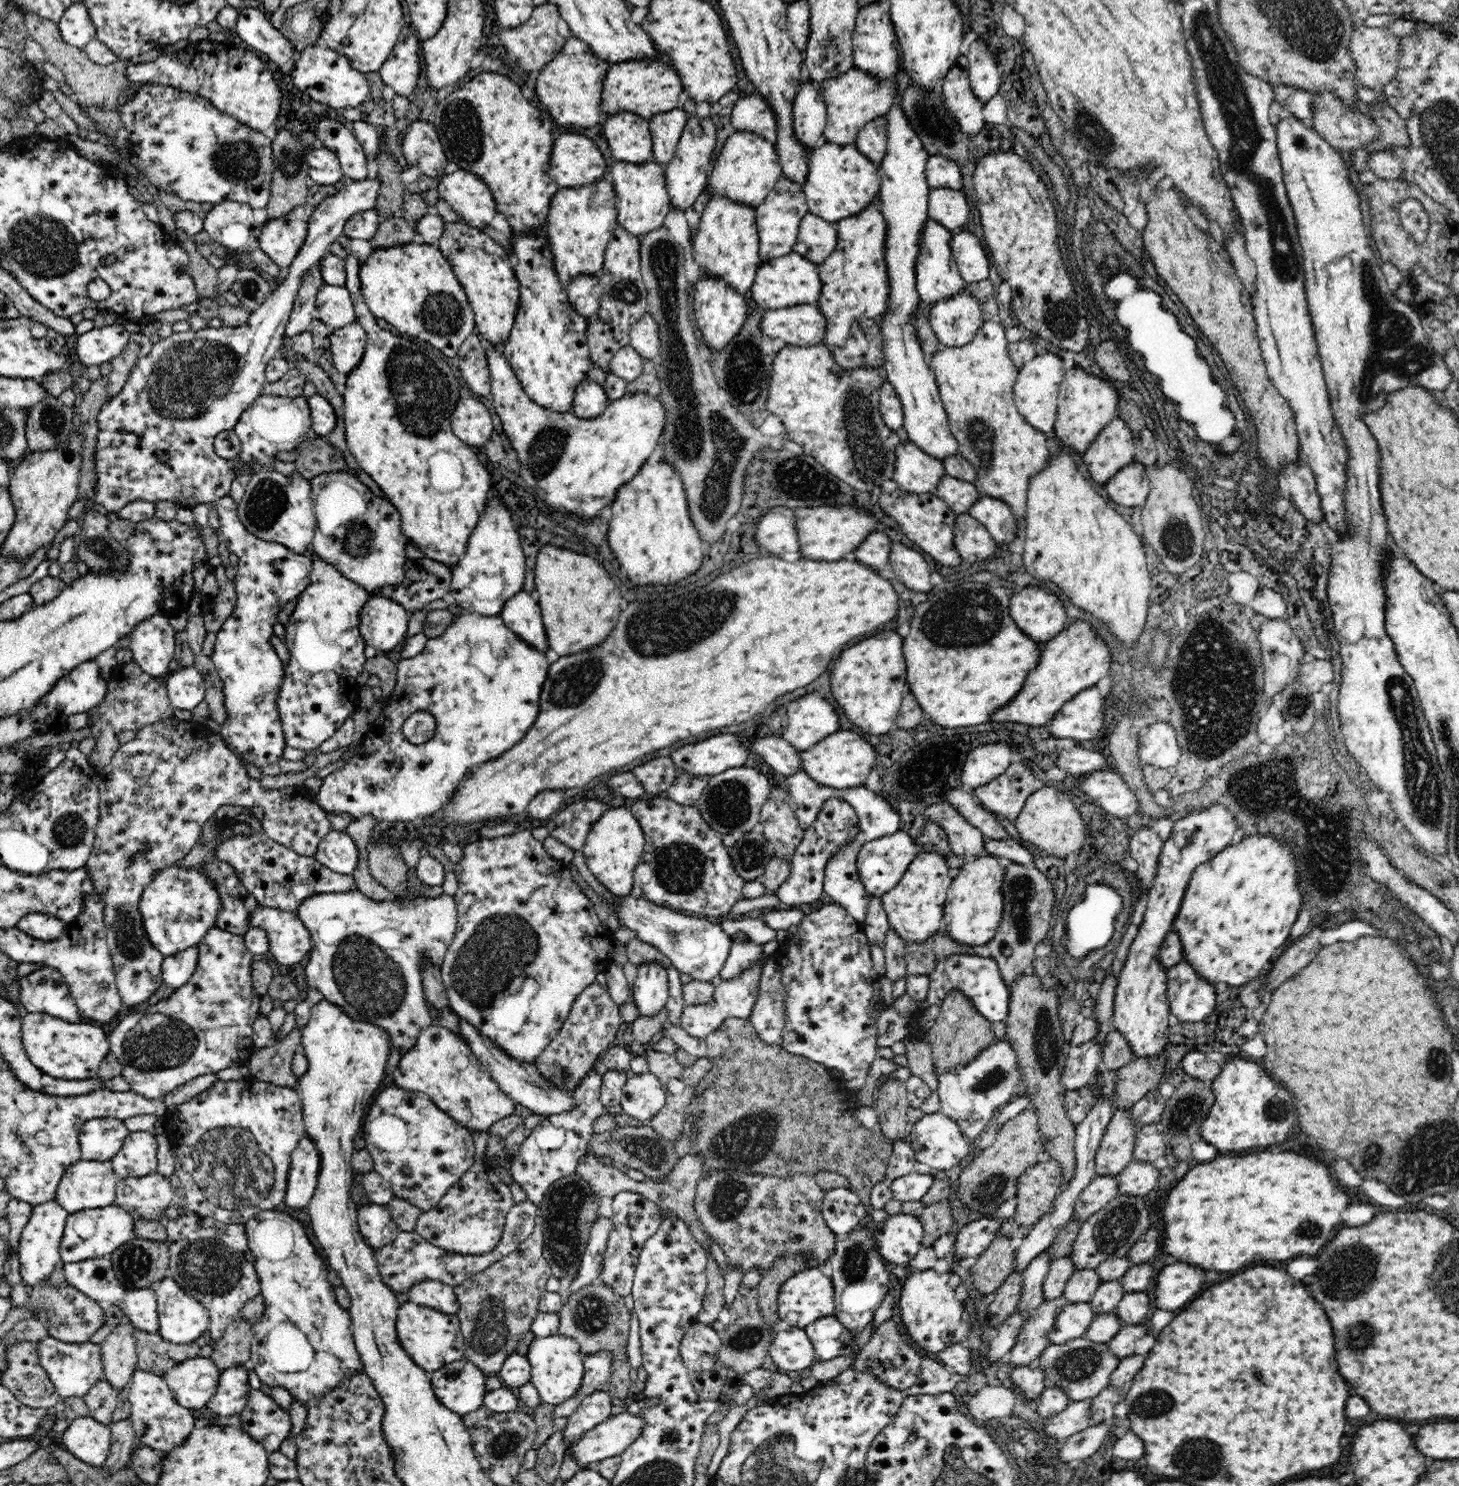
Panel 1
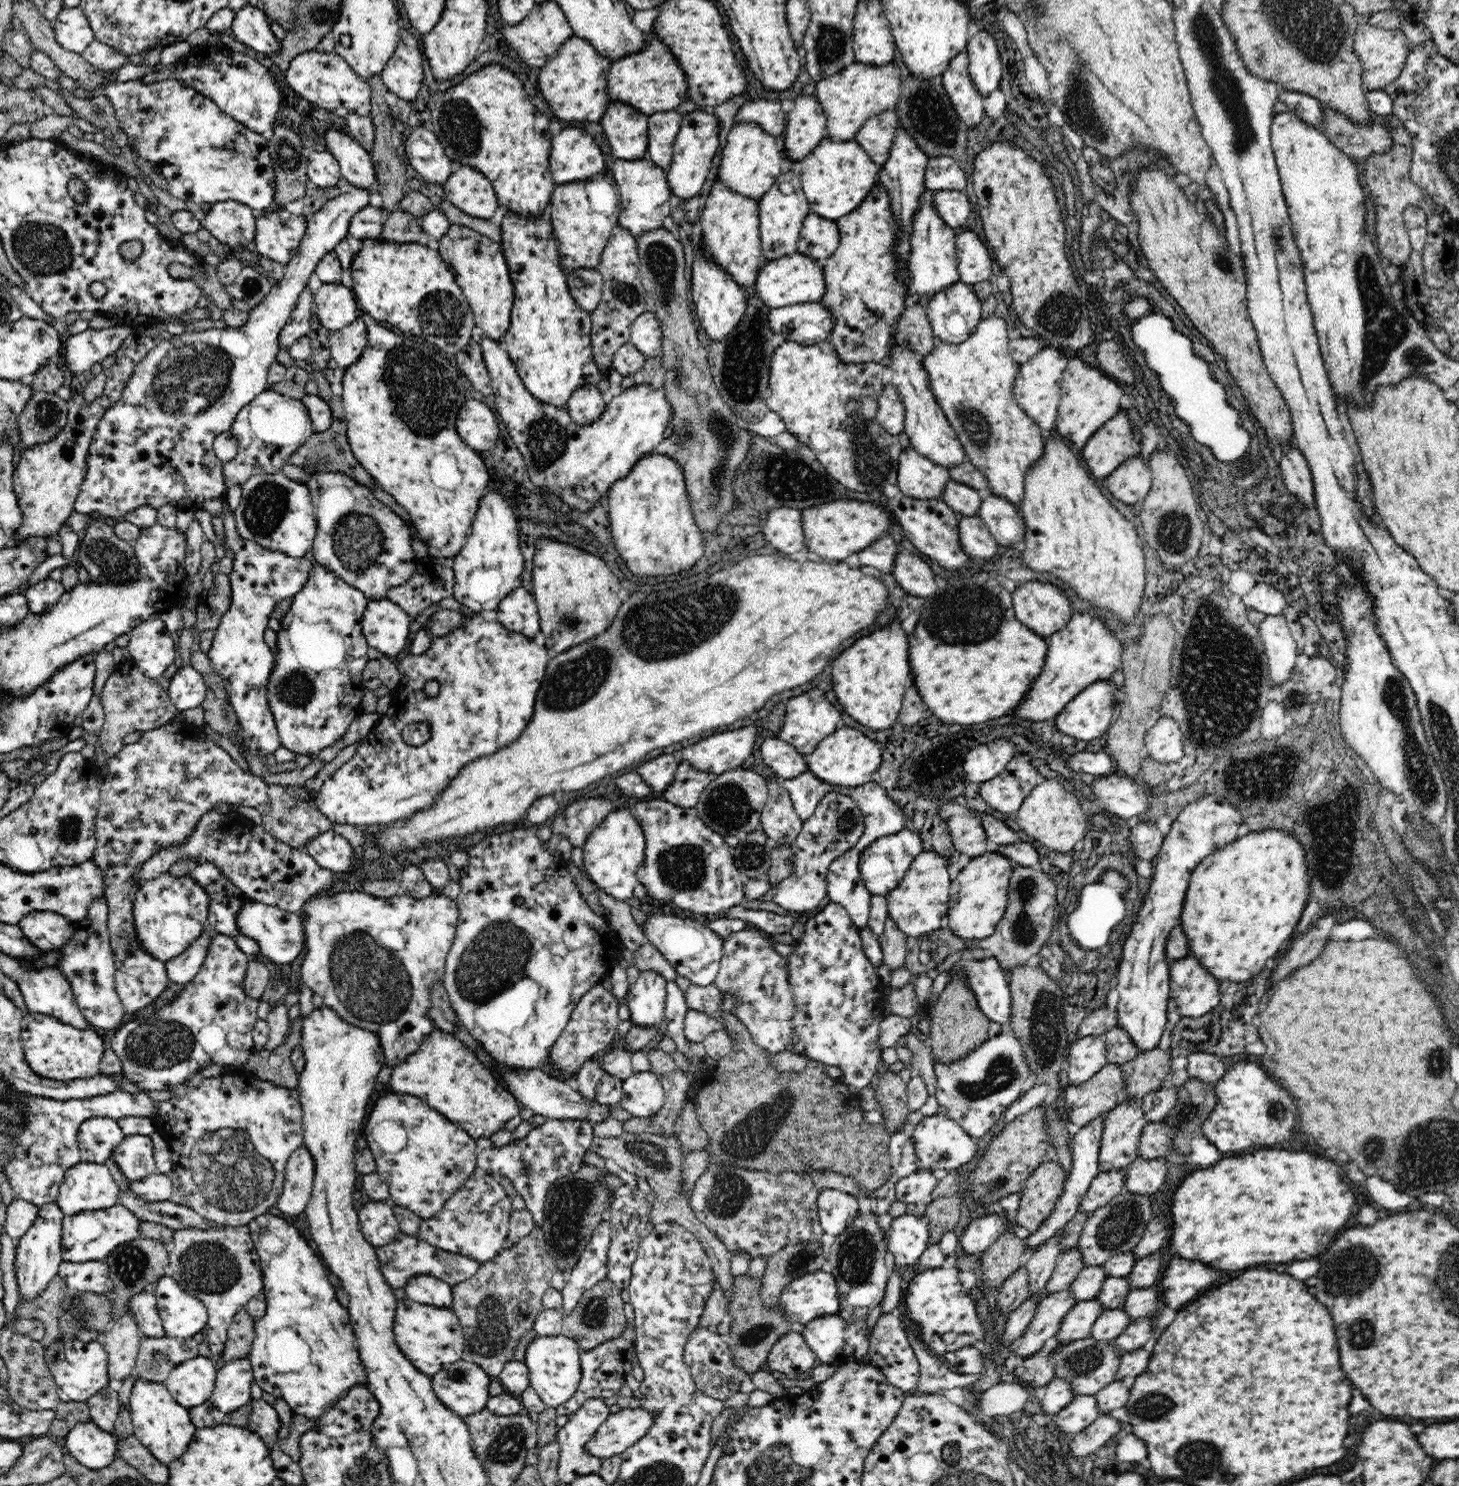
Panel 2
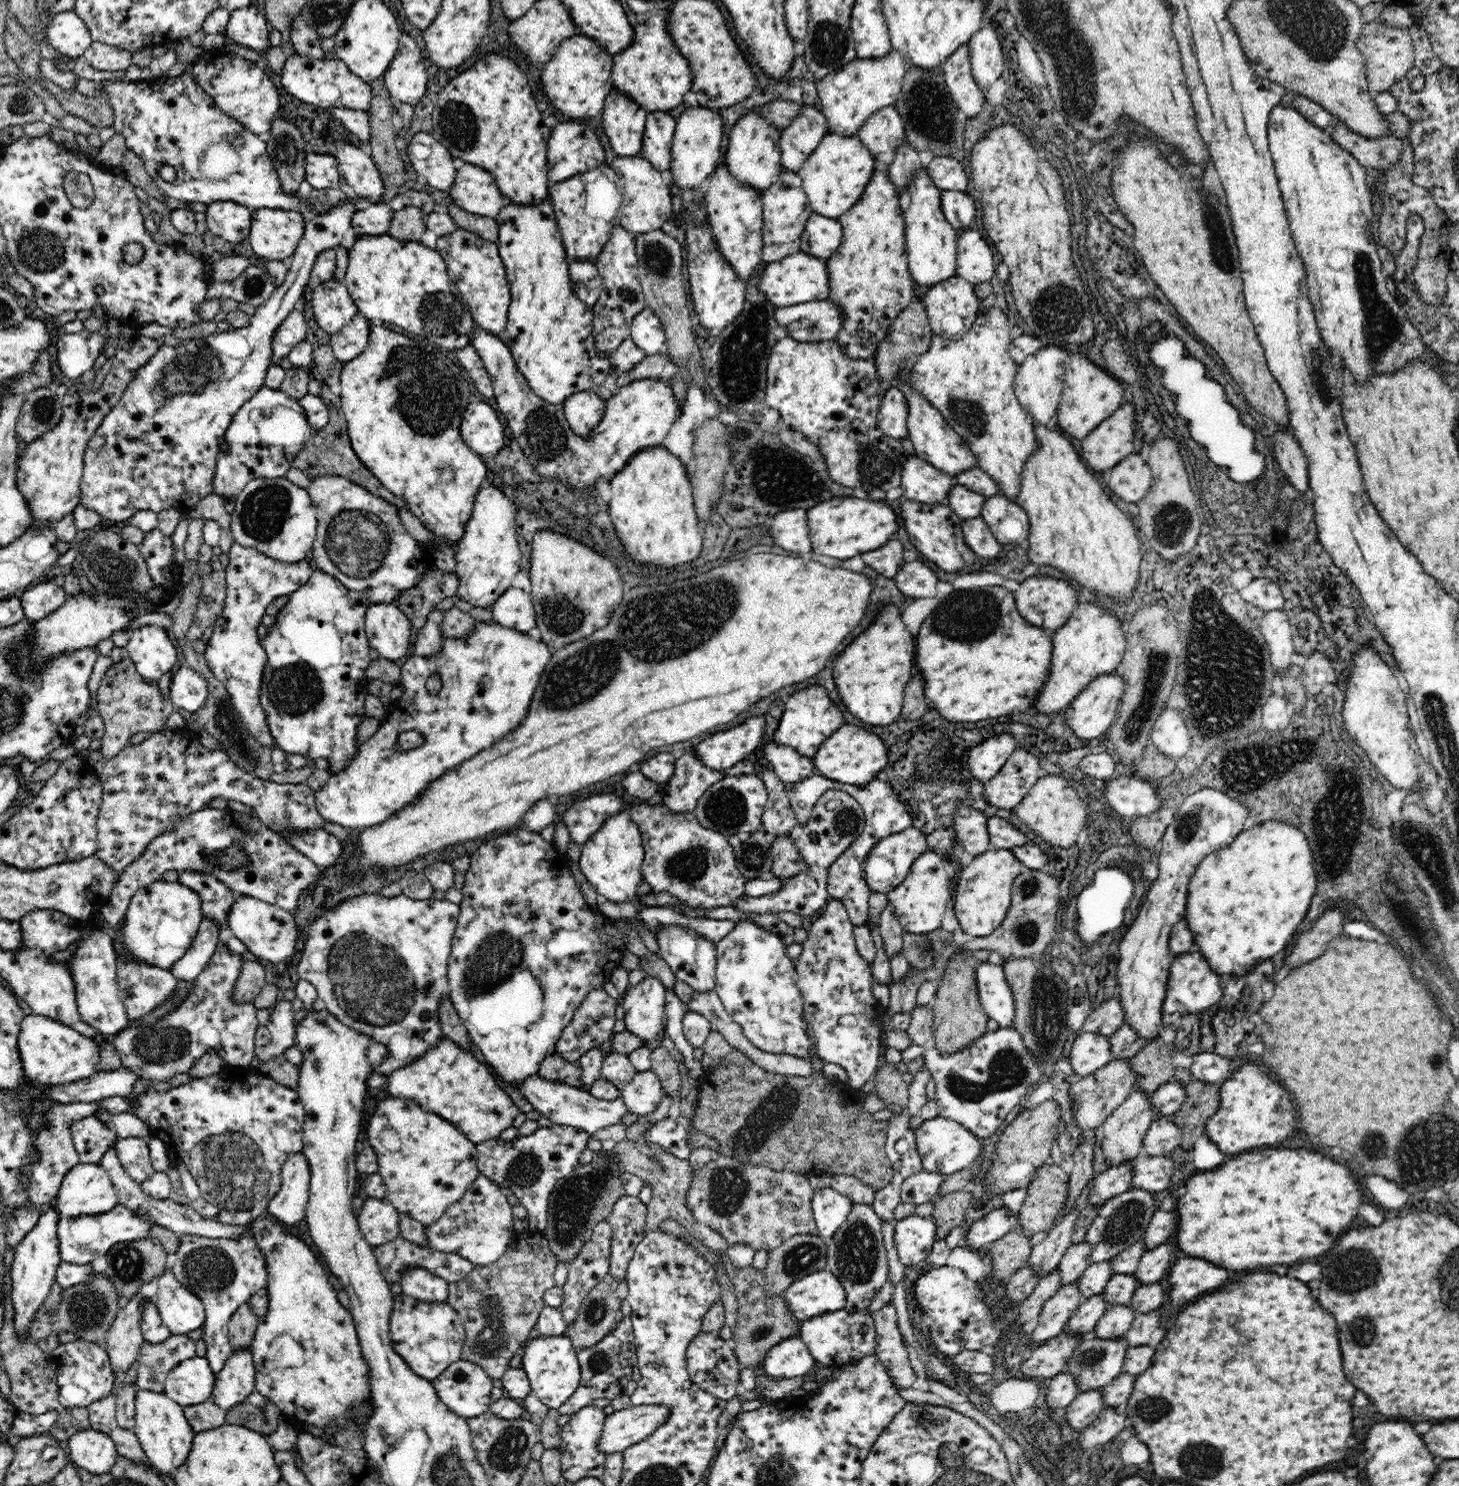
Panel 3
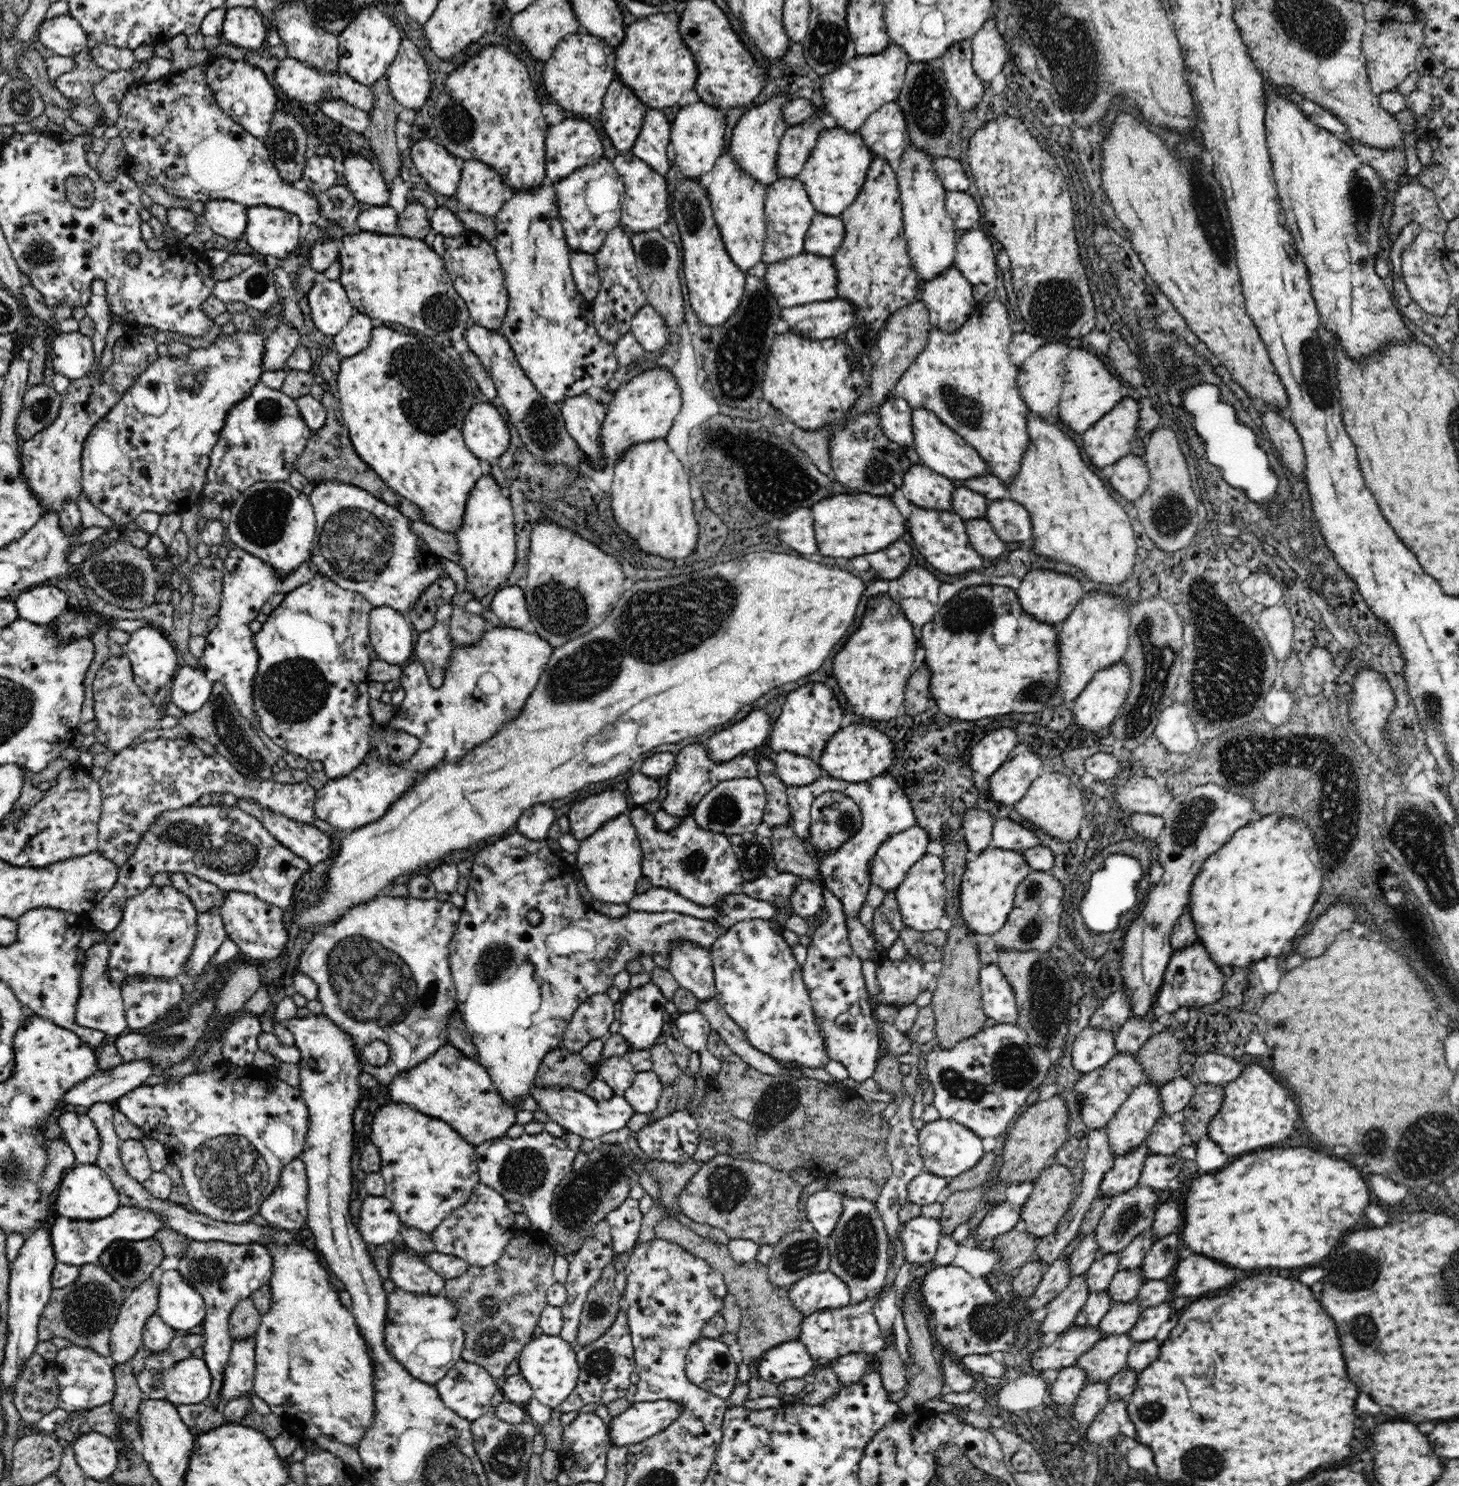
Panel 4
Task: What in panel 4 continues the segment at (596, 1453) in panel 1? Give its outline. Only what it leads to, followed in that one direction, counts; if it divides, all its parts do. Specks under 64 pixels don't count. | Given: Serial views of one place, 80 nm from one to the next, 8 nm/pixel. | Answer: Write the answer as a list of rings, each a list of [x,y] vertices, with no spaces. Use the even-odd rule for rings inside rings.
[[[660,1399],[652,1402],[634,1402],[609,1424],[611,1444],[627,1446],[638,1444],[660,1431],[666,1430],[682,1416],[684,1405],[675,1400]]]

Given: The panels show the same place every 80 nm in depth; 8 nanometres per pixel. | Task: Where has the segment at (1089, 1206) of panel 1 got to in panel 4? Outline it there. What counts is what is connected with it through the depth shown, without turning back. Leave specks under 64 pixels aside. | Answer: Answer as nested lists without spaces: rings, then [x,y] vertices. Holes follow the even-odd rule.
[[[1144,1142],[1135,1150],[1118,1155],[1114,1160],[1114,1168],[1102,1179],[1100,1196],[1116,1197],[1138,1185],[1140,1176],[1142,1176],[1144,1160],[1151,1154],[1148,1145]]]

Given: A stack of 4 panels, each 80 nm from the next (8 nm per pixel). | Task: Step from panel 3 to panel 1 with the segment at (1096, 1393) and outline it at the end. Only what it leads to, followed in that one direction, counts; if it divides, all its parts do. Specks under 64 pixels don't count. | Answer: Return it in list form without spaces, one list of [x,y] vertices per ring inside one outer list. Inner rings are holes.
[[[1091,1399],[1074,1400],[1058,1414],[1048,1417],[1044,1426],[1046,1434],[1056,1440],[1067,1439],[1069,1436],[1086,1430],[1092,1424]]]

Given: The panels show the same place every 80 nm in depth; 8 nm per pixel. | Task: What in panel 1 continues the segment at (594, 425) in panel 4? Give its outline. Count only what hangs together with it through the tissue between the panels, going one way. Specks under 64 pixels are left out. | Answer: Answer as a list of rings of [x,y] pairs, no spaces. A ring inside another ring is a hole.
[[[591,377],[584,379],[575,390],[571,412],[580,419],[593,419],[600,416],[609,404],[605,389]]]

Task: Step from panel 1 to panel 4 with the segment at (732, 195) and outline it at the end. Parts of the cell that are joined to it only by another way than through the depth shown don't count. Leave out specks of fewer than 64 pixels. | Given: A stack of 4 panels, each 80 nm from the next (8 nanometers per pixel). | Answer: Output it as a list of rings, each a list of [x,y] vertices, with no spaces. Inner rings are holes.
[[[776,94],[760,106],[752,106],[737,121],[732,132],[729,152],[736,164],[744,169],[752,179],[768,186],[777,180],[776,156],[780,146],[780,139],[790,127],[783,117],[784,105],[797,96],[793,94]]]

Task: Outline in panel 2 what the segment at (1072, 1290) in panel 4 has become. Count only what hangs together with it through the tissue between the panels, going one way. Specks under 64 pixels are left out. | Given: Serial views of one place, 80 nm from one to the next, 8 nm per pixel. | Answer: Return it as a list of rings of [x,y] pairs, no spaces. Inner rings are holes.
[[[1070,1288],[1067,1290],[1060,1290],[1058,1292],[1049,1293],[1046,1298],[1042,1299],[1037,1306],[1037,1311],[1034,1315],[1034,1320],[1029,1324],[1027,1328],[1027,1333],[1023,1334],[1013,1350],[1016,1354],[1024,1356],[1025,1359],[1032,1356],[1032,1354],[1044,1348],[1046,1340],[1048,1338],[1054,1337],[1058,1332],[1066,1313],[1078,1302],[1073,1298]]]

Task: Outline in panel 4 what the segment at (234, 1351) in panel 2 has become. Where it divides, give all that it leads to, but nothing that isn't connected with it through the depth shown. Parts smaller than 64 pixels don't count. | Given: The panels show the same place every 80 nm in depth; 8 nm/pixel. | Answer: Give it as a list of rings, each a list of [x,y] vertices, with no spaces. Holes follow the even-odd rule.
[[[251,1297],[239,1300],[232,1308],[229,1320],[233,1340],[255,1335],[261,1323],[261,1316]]]

